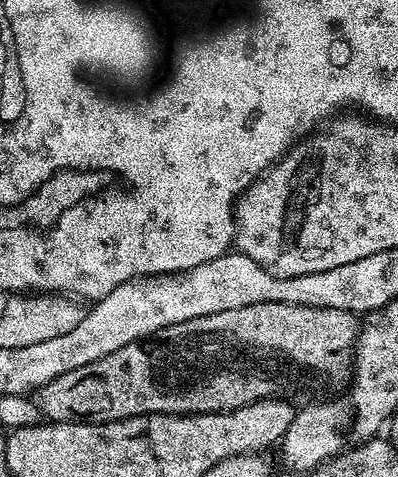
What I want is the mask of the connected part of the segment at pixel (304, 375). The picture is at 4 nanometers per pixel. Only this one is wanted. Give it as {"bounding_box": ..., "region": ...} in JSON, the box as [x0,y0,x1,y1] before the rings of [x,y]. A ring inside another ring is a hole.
{"bounding_box":[32,302,359,424],"region":[[[276,302],[220,310],[220,314],[192,318],[189,324],[177,325],[173,334],[163,335],[157,342],[122,346],[96,362],[88,362],[88,366],[80,366],[80,370],[68,370],[68,374],[60,374],[60,378],[52,378],[52,382],[37,388],[32,399],[39,413],[56,424],[103,424],[148,414],[195,416],[205,412],[231,412],[258,400],[275,398],[294,402],[297,396],[310,396],[325,388],[351,383],[359,327],[359,317],[348,310]]]}

